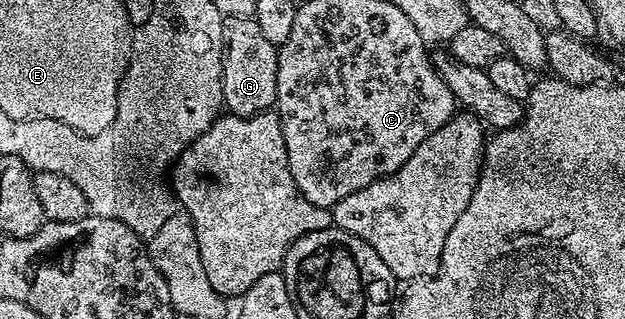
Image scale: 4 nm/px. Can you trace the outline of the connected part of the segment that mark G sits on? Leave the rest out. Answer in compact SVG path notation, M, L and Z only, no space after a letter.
M225 19L223 22L223 57L221 58L221 97L223 107L228 114L238 115L246 119L252 115L257 115L261 111L268 111L277 102L277 52L279 48L271 45L271 41L267 41L267 37L263 37L263 33L259 30L259 25L252 19Z

